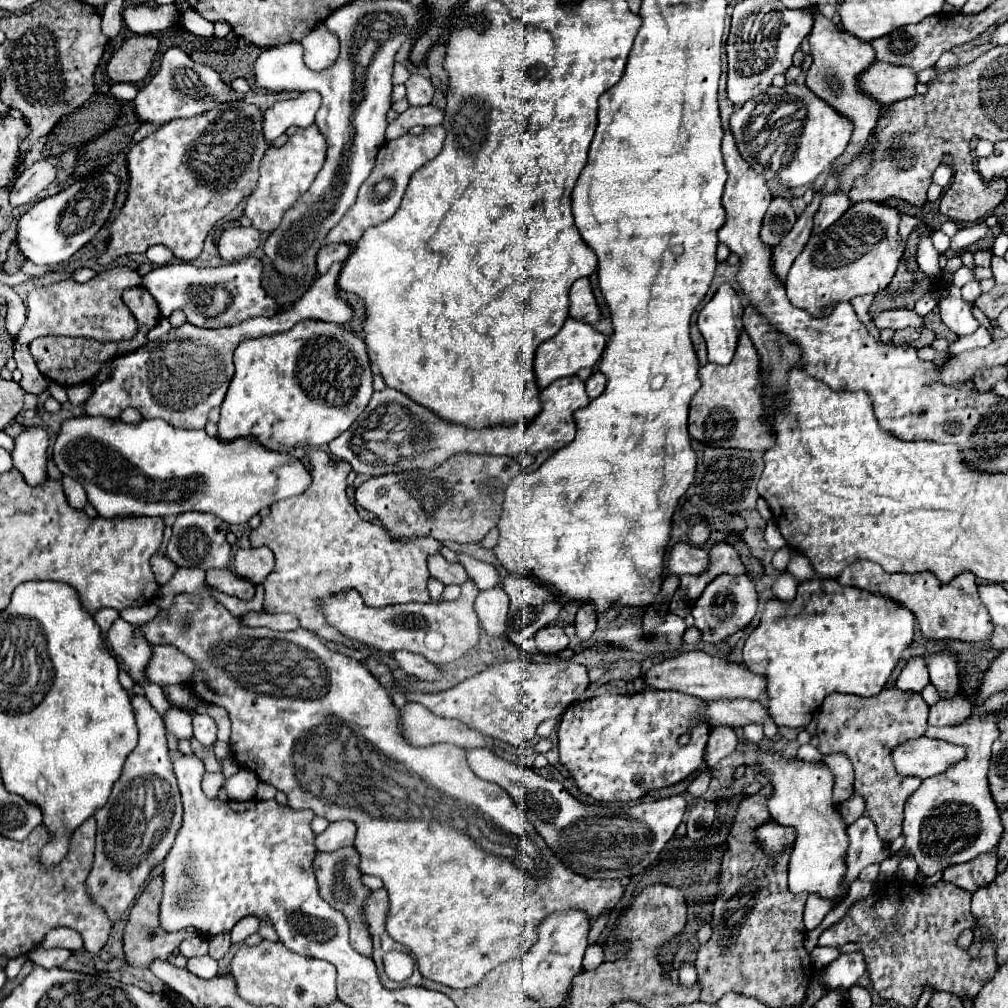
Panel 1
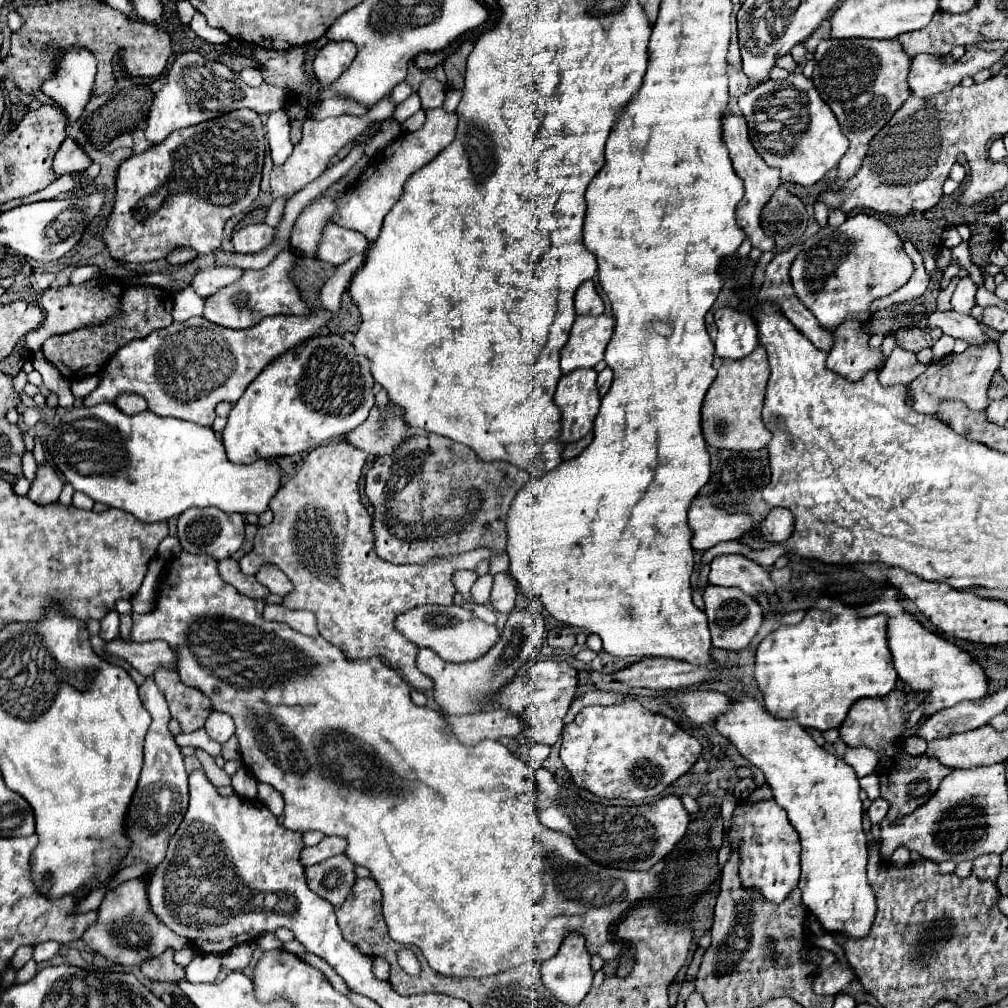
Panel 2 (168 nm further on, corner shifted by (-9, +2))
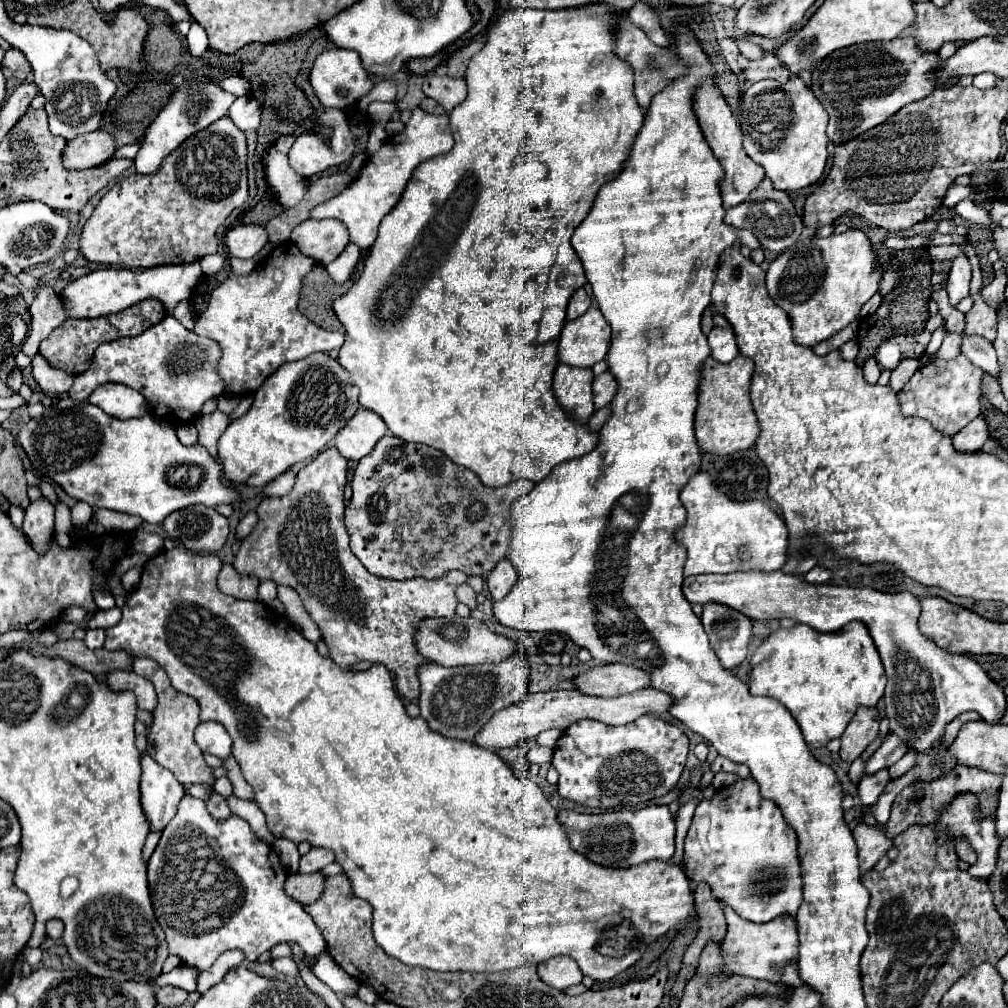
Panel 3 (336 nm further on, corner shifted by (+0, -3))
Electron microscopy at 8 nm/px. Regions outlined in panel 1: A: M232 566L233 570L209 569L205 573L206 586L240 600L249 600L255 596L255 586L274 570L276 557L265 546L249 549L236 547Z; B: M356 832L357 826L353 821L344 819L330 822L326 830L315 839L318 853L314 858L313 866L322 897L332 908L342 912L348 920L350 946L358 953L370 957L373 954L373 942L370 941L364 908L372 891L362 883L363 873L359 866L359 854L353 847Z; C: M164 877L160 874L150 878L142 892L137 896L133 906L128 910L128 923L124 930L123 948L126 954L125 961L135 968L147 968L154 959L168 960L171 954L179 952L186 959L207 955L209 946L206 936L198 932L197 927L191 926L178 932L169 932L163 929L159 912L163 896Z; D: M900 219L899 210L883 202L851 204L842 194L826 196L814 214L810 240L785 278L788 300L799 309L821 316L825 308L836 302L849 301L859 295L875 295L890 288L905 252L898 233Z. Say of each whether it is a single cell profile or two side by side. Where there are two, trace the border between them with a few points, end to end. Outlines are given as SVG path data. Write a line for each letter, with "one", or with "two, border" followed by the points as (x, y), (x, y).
A: two, border (233, 569), (238, 575), (246, 578), (254, 586)
B: two, border (352, 846), (348, 845), (335, 850), (318, 852)
C: two, border (198, 932), (192, 932), (187, 935), (179, 943), (176, 948), (177, 950)
D: two, border (851, 204), (822, 232), (811, 235)

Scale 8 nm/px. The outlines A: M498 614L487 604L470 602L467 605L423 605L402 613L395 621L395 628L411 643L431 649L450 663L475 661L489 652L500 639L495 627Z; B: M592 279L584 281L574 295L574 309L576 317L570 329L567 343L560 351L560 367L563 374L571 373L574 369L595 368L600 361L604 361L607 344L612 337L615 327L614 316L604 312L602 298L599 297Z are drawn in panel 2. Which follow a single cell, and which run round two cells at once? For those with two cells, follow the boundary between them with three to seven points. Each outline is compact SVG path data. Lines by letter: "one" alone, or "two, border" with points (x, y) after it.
A: two, border (468, 606), (476, 616), (493, 625)
B: two, border (604, 312), (590, 314), (576, 316)

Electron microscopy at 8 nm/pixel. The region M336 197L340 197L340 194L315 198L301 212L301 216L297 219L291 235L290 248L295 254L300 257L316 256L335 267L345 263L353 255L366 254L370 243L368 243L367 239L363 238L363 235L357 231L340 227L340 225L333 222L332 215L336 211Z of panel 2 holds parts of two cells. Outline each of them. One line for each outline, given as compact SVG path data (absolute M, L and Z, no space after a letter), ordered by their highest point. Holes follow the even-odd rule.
M336 194L336 196L323 196L315 198L315 200L313 200L313 202L305 207L305 210L301 212L301 216L297 219L291 235L290 248L295 254L300 257L316 256L317 244L319 242L319 238L321 237L324 224L331 222L332 215L336 211L336 197L340 197L340 194Z
M337 223L324 224L317 244L316 257L326 263L339 266L357 254L366 254L370 243L357 231L340 227Z

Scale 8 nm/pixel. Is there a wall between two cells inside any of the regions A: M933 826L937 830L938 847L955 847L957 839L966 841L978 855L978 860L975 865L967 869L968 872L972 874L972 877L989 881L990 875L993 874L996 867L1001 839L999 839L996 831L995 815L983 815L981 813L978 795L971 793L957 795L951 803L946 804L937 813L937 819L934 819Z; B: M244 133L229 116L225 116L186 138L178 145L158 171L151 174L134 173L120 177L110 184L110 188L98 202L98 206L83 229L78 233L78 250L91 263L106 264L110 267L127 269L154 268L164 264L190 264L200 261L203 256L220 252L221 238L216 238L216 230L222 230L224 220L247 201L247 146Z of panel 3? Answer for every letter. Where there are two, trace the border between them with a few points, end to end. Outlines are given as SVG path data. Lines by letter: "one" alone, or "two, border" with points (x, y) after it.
A: one
B: one

